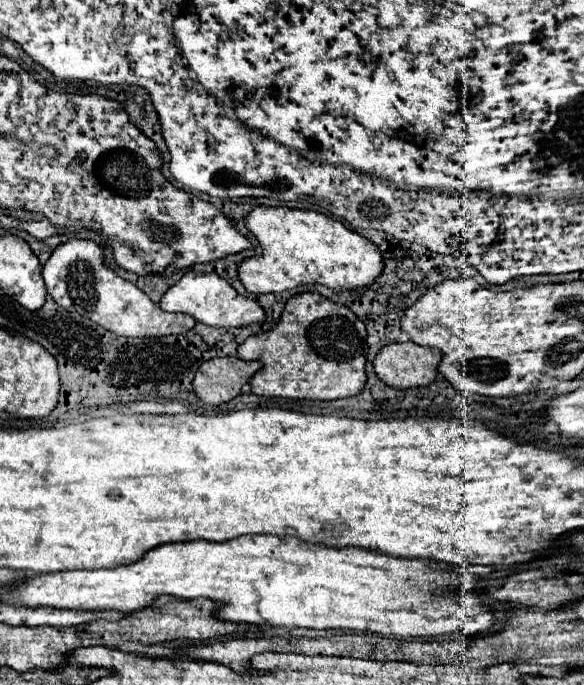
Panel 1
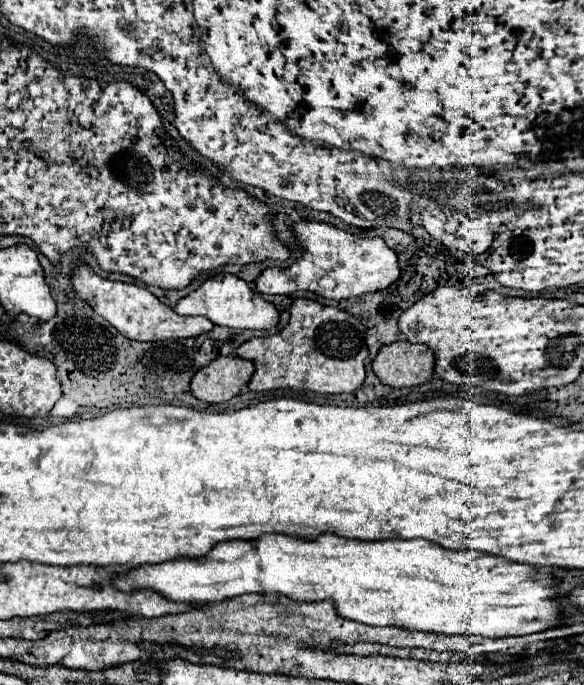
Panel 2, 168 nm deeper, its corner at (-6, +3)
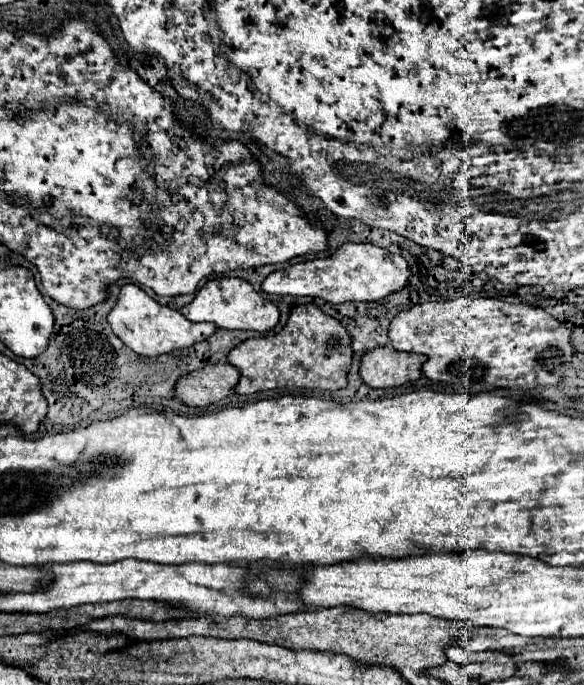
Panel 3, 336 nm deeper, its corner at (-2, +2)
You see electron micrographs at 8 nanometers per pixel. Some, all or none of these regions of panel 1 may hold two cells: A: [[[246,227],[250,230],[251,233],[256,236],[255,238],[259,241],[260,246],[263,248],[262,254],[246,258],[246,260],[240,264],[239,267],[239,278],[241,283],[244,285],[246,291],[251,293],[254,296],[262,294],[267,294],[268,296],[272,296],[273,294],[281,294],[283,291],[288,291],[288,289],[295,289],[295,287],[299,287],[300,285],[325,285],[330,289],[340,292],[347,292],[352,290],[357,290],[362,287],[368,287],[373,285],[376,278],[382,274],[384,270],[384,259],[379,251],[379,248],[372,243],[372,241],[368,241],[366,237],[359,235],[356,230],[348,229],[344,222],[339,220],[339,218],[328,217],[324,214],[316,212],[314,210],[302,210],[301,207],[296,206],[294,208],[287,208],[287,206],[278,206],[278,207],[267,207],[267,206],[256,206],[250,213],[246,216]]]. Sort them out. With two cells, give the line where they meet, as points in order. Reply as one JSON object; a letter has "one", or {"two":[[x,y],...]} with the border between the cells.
{"A":"one"}

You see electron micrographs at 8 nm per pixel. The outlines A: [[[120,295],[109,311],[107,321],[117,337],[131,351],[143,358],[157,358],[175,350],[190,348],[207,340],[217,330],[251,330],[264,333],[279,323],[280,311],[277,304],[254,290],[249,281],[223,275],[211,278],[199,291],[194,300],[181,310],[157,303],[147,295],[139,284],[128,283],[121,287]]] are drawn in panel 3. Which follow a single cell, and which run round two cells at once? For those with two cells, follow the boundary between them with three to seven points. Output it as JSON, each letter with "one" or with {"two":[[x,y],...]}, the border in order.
{"A":{"two":[[179,312],[189,320],[211,321],[217,327]]}}

